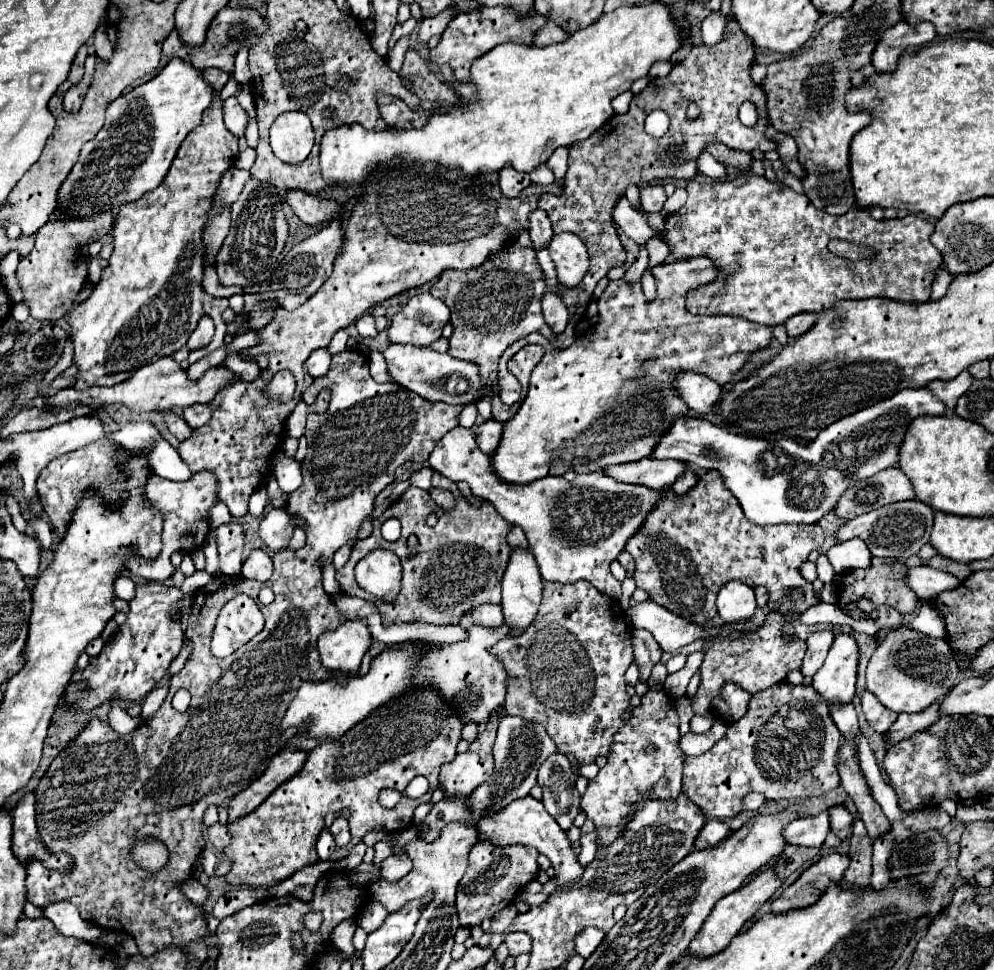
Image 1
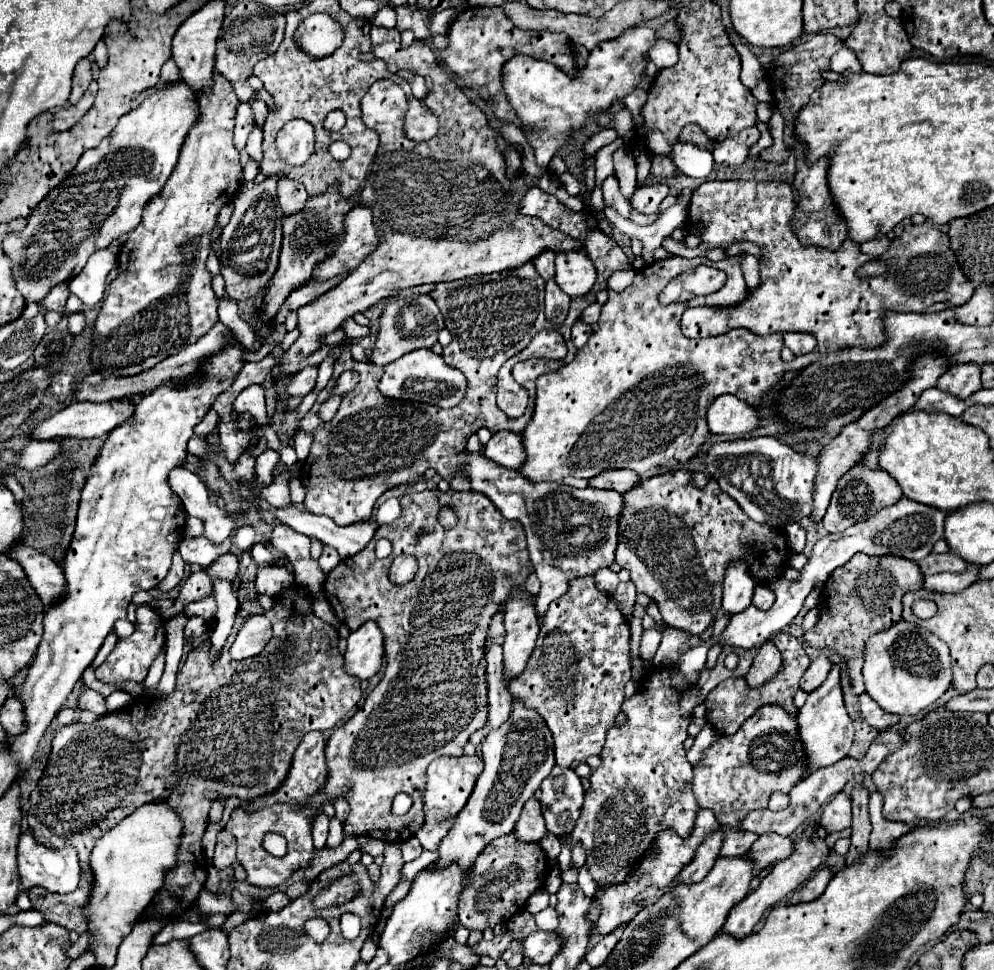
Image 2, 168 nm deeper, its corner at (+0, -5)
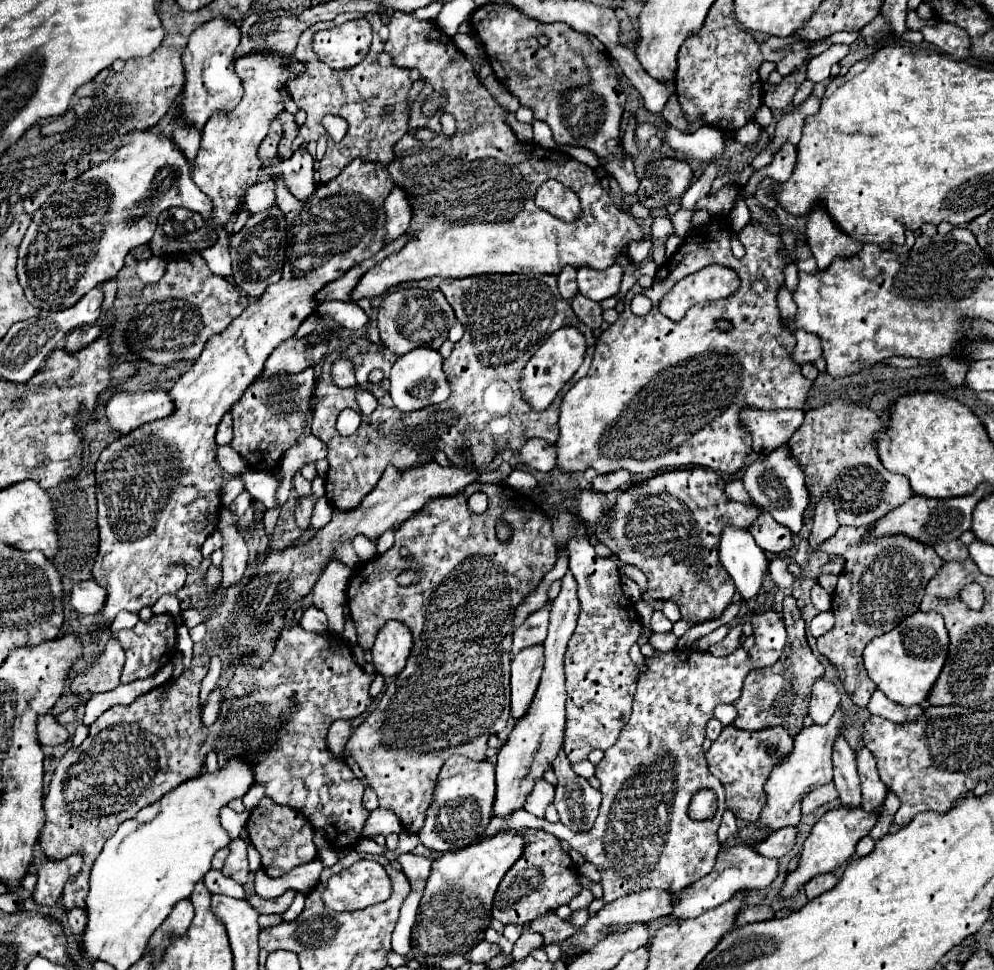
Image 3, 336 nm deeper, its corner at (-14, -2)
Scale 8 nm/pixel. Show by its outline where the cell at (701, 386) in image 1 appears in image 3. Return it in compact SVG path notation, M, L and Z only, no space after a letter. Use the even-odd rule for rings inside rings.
M743 409L741 421L753 435L753 451L759 455L773 453L779 447L785 447L803 423L803 411L787 409L787 411L759 411L759 409Z

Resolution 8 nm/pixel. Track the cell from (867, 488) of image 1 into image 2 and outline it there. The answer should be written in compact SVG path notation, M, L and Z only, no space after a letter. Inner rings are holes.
M855 466L849 472L845 472L845 476L841 476L837 490L831 496L831 504L827 508L827 514L823 516L821 522L827 528L827 532L843 532L849 526L875 516L879 510L893 506L901 498L903 498L903 492L901 492L899 484L893 480L893 476L889 476L889 472L883 472L881 468L869 470L869 468Z

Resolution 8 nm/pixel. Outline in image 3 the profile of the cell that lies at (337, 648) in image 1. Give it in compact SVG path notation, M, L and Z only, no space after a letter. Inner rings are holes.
M387 621L373 645L373 665L379 675L395 677L403 671L411 655L411 631L401 621Z

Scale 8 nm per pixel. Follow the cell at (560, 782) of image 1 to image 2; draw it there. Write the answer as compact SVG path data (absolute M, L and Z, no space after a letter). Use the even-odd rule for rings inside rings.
M555 766L541 784L541 808L547 830L555 836L571 832L581 812L583 788L579 776L571 768Z

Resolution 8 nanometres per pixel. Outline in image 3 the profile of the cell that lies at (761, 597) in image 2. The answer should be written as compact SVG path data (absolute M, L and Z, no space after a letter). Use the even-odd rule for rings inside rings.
M787 597L783 601L783 619L787 625L787 642L783 647L783 653L775 665L765 669L755 669L745 677L741 699L735 703L735 709L739 713L735 725L747 731L759 731L783 725L795 737L795 733L803 729L803 719L807 717L811 685L823 675L825 667L811 651L805 637L805 627L793 627L797 621L801 621L801 611L795 605L795 597Z

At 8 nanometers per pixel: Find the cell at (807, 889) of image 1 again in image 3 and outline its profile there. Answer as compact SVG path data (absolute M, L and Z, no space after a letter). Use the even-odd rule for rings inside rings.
M823 873L823 875L817 875L817 877L813 877L811 881L805 883L805 895L809 899L815 899L821 893L833 889L835 885L837 885L837 877L833 873Z

